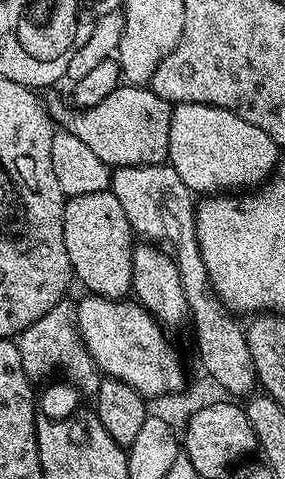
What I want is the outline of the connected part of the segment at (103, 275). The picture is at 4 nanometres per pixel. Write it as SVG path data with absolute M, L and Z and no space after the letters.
M112 192L70 197L63 205L63 233L74 279L80 280L88 293L121 300L131 292L133 233L121 202Z

